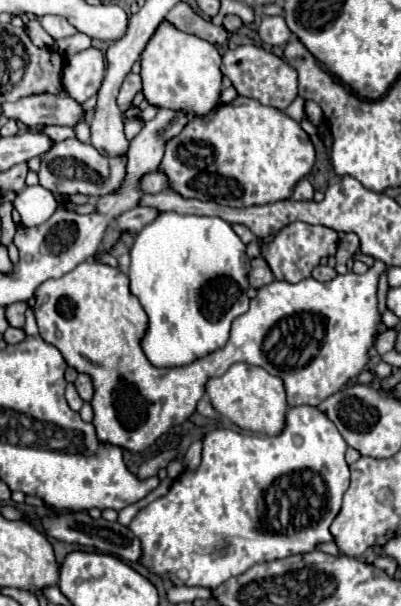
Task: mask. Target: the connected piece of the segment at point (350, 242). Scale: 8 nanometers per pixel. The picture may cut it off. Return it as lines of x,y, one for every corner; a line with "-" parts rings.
355,233
346,234
341,238
337,253
335,255
335,270
338,274
347,273
349,270
346,266
347,261
351,258
359,247
359,239

